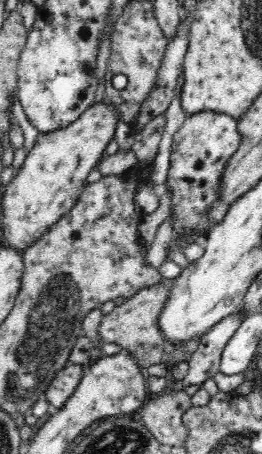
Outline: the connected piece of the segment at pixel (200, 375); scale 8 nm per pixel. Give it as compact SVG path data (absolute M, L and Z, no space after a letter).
M241 311L228 315L201 336L201 343L199 343L197 351L190 356L188 361L190 367L188 374L182 380L171 382L174 389L184 391L183 389L189 385L201 385L219 373L223 349L241 325L243 317L245 314Z

